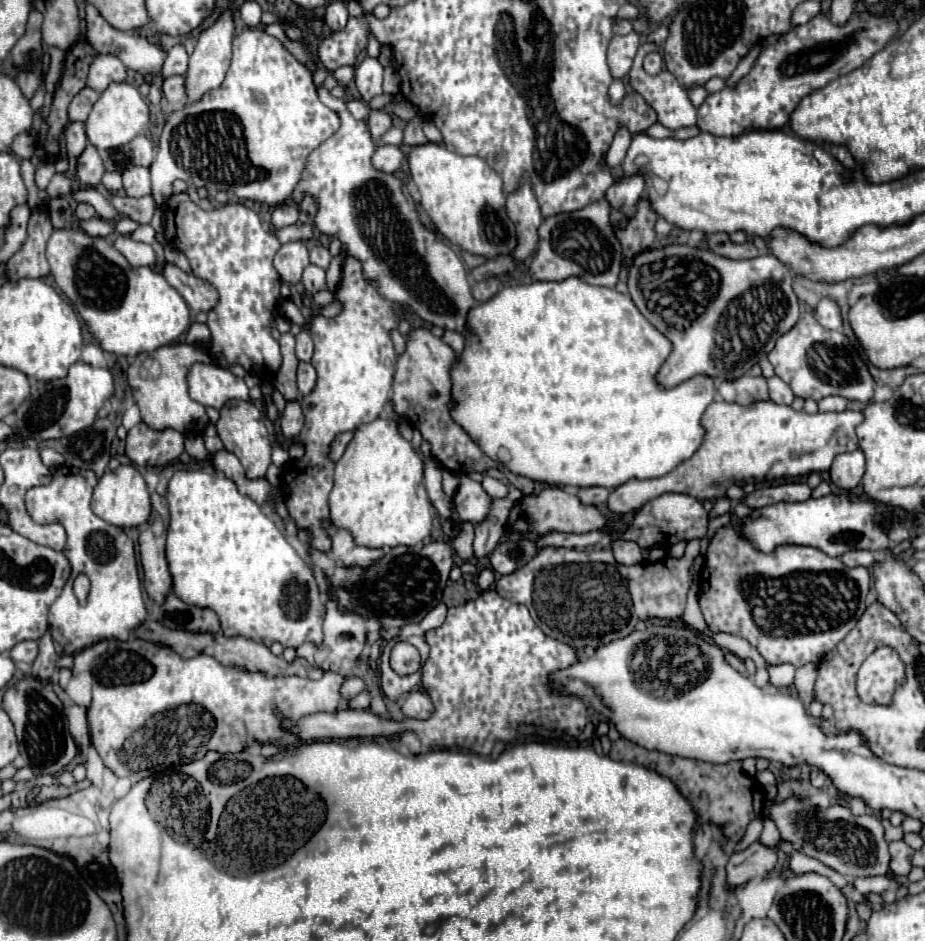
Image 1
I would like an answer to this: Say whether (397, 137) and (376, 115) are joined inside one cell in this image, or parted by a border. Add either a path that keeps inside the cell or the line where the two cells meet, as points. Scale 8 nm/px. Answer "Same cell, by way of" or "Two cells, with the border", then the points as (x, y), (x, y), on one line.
Two cells, with the border (375, 141), (378, 141), (382, 136), (384, 136), (384, 134), (389, 129), (396, 125)

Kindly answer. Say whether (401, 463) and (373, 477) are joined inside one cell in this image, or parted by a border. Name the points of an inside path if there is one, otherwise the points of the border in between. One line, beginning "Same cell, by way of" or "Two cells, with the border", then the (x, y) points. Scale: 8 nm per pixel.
Same cell, by way of (397, 462), (374, 467)

